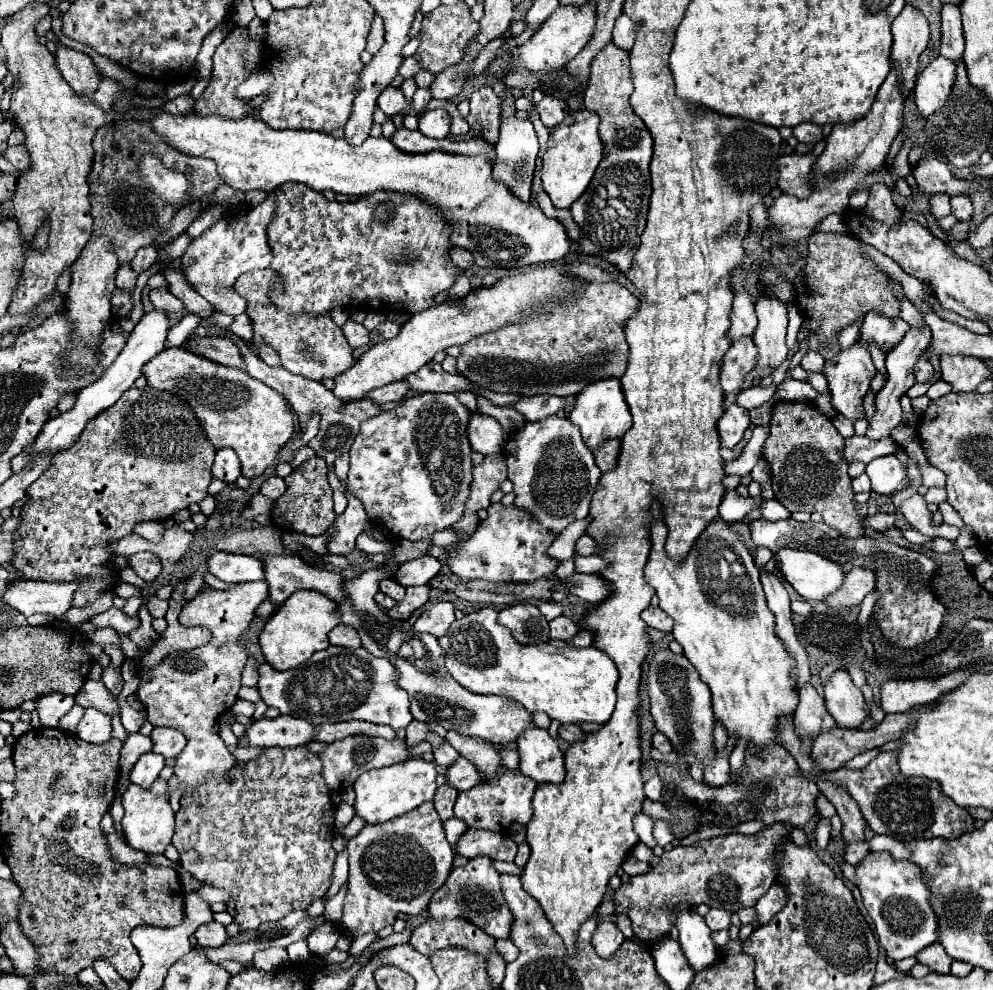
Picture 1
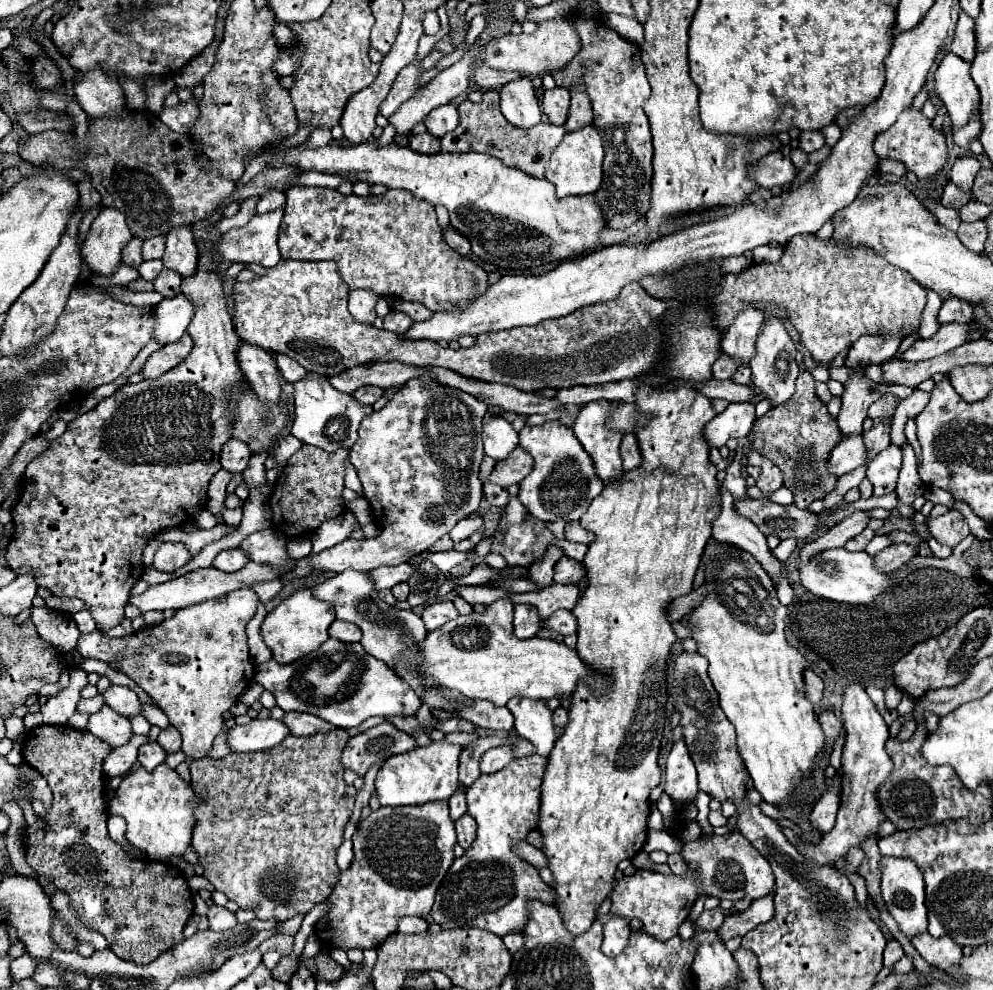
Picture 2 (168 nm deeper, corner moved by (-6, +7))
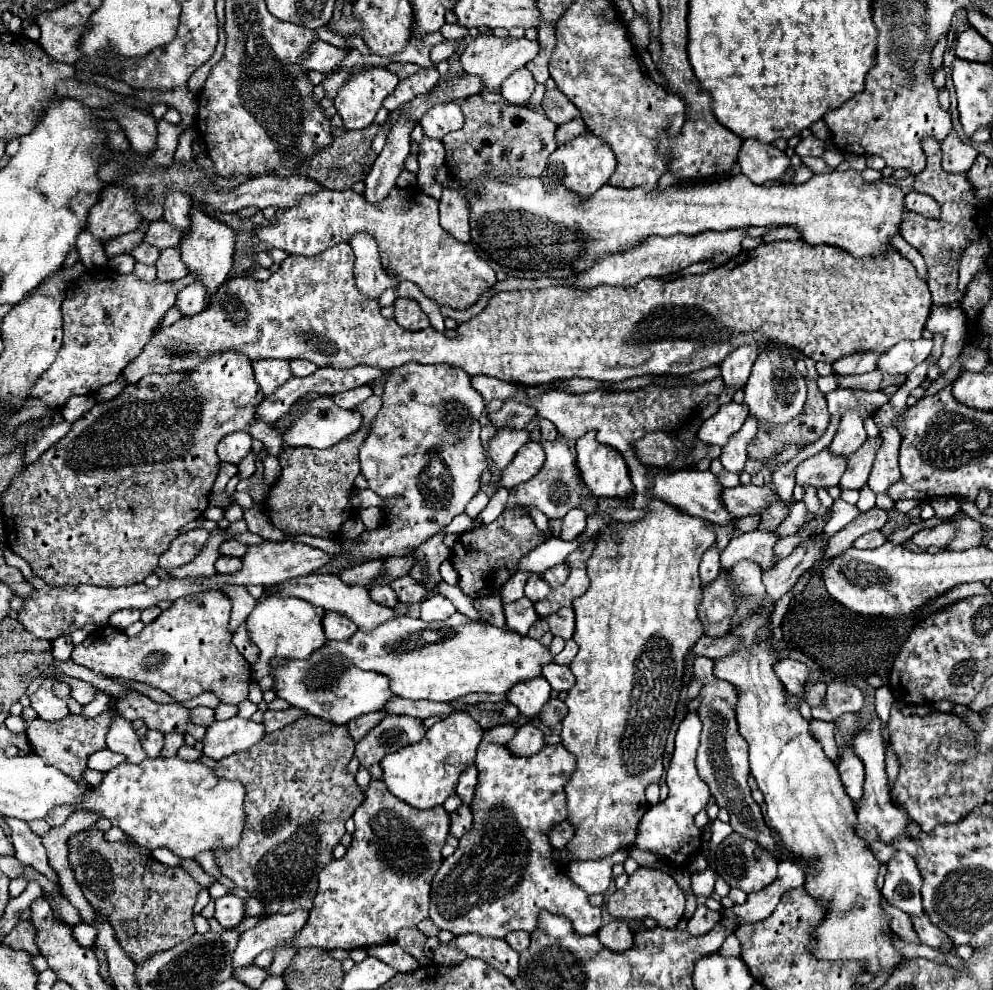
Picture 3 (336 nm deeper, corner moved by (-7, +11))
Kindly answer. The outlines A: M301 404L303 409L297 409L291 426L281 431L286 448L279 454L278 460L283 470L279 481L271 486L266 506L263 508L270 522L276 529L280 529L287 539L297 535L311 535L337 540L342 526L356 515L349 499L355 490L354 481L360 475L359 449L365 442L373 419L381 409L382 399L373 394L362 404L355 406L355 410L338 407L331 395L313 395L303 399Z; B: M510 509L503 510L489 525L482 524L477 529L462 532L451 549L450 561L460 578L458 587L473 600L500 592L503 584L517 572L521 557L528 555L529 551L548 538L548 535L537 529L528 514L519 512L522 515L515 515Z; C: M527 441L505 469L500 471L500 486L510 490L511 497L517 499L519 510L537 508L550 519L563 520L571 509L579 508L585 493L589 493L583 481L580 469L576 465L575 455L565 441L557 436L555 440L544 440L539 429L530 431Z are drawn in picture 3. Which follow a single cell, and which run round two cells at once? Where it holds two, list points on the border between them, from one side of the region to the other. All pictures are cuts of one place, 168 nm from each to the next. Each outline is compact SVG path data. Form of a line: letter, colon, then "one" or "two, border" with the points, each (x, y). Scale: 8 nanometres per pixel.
A: two, border (355, 410), (362, 415), (362, 425), (337, 443), (326, 448), (306, 445), (286, 448)
B: one
C: two, border (530, 440), (537, 442), (542, 449), (542, 465), (530, 478), (519, 482), (510, 490)

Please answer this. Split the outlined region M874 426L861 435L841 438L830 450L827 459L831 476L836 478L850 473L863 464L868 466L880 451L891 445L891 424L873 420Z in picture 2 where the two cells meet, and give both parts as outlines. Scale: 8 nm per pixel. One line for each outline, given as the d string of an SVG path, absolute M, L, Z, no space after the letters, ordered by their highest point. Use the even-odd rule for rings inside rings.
M873 420L874 426L869 431L862 432L864 447L866 449L867 458L866 465L874 459L880 451L891 445L890 431L891 424L881 420Z
M862 434L841 438L841 441L830 450L827 459L830 474L836 478L842 477L856 467L865 464L866 458Z

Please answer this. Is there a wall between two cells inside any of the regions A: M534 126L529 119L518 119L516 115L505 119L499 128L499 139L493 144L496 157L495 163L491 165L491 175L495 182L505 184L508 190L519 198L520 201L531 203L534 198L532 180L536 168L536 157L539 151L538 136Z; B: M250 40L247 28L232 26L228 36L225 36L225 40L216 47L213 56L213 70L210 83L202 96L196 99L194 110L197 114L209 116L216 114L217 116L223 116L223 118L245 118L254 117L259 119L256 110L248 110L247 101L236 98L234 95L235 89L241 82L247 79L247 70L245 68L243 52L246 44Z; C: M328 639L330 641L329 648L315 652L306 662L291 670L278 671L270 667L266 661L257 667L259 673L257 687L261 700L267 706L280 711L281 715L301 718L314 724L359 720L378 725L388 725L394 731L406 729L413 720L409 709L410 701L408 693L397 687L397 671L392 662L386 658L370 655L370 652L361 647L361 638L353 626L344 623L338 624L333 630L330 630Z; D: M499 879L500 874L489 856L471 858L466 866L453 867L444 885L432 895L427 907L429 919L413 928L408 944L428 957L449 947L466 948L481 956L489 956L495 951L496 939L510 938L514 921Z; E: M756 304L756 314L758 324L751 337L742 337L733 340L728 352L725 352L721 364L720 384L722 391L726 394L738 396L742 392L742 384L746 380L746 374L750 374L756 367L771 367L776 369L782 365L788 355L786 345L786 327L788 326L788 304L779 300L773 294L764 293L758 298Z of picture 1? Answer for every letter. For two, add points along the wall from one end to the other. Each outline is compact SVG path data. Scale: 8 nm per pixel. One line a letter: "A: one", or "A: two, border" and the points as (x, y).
A: one
B: one
C: two, border (330, 645), (345, 646), (360, 647)
D: two, border (429, 919), (459, 916), (474, 923), (495, 939)
E: two, border (751, 337), (756, 347), (757, 366)

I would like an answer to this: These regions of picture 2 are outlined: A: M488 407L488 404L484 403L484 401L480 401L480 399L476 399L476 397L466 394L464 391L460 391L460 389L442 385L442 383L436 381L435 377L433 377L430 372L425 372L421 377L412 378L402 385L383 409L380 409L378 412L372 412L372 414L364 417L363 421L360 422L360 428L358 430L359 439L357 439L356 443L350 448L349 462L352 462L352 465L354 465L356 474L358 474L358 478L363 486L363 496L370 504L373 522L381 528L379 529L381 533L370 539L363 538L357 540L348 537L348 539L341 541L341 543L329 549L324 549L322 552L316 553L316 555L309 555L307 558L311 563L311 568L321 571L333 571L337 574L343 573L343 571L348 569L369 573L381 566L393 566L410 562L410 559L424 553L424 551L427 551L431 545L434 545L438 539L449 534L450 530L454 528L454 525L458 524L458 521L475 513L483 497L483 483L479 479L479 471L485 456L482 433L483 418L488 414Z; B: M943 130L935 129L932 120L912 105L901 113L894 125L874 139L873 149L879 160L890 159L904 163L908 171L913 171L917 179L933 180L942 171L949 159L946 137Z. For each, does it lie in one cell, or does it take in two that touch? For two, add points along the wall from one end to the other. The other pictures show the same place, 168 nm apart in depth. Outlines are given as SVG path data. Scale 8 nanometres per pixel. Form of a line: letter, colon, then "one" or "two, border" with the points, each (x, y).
A: one
B: one

